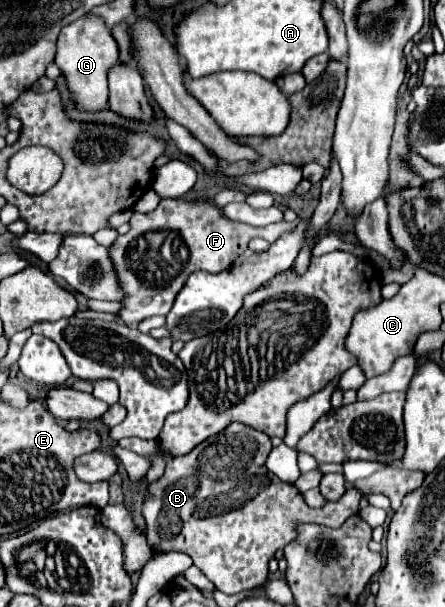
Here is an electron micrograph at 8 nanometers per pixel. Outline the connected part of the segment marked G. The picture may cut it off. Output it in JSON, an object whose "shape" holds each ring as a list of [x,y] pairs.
{"shape":[[[83,16],[81,20],[75,20],[75,24],[69,24],[61,30],[61,36],[57,40],[57,54],[55,64],[61,70],[67,88],[71,92],[71,102],[77,110],[105,110],[107,108],[107,74],[117,64],[117,42],[109,36],[109,28],[101,18],[95,16]]]}

